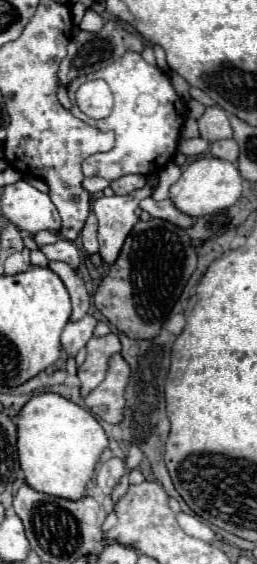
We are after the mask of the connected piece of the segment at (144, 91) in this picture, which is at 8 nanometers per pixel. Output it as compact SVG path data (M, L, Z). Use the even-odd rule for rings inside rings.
M126 52L126 56L120 56L114 64L102 68L102 72L79 75L78 80L68 86L68 96L72 100L70 112L76 118L100 128L102 132L112 130L116 134L116 142L110 152L98 152L84 160L84 176L102 176L112 182L126 174L156 174L174 158L184 124L184 100L172 88L170 78L160 68L146 64L138 52ZM90 80L106 80L112 88L112 114L106 120L82 116L74 102L78 86Z

